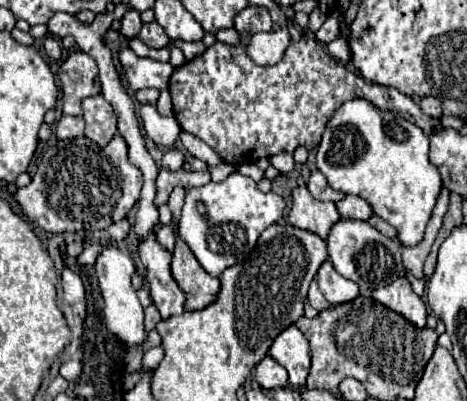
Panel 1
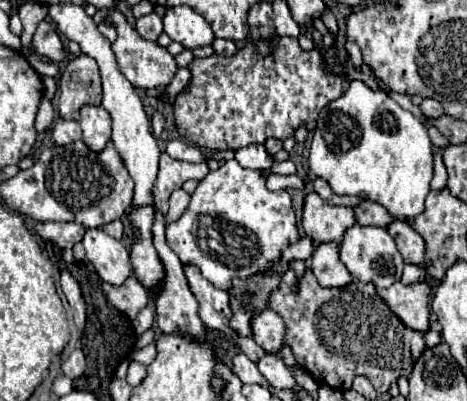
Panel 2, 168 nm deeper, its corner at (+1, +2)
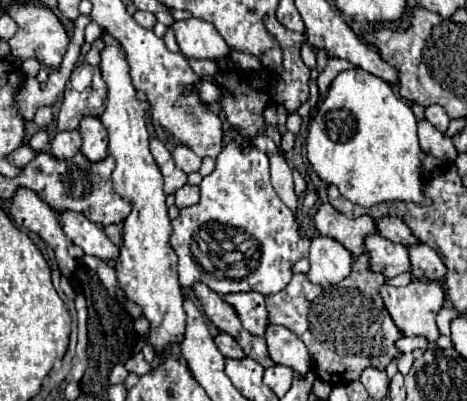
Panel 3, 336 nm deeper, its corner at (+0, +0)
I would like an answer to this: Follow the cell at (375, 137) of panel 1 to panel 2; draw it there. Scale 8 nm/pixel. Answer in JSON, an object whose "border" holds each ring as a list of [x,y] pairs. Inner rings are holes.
{"border":[[[352,81],[344,97],[326,105],[318,115],[318,125],[310,145],[310,169],[328,181],[336,195],[356,195],[380,203],[394,219],[414,221],[424,211],[424,199],[432,181],[432,143],[426,127],[410,111],[402,109],[384,91],[372,91],[362,81]]]}

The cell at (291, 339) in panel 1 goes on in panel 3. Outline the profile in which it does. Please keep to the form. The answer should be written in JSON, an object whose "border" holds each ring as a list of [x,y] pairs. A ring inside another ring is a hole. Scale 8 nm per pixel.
{"border":[[[245,291],[245,293],[225,293],[221,295],[225,303],[229,303],[235,313],[239,315],[243,327],[253,335],[263,335],[267,327],[267,309],[265,309],[265,297],[257,291]]]}

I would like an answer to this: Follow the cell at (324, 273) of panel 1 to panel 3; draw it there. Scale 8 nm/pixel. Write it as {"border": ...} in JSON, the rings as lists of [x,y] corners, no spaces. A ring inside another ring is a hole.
{"border":[[[319,235],[311,239],[309,263],[311,263],[311,271],[307,273],[309,281],[321,287],[329,287],[337,285],[351,273],[353,257],[339,241]]]}

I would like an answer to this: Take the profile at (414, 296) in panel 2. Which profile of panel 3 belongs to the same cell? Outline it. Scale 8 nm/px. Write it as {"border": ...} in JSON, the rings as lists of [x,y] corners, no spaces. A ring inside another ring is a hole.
{"border":[[[413,279],[409,285],[405,287],[391,287],[391,285],[383,285],[381,287],[381,297],[385,303],[385,309],[389,311],[393,323],[397,325],[397,329],[403,335],[417,335],[417,337],[425,337],[429,343],[435,343],[439,337],[439,329],[435,323],[435,315],[439,313],[439,309],[445,303],[445,291],[439,283],[435,281],[419,281]]]}

